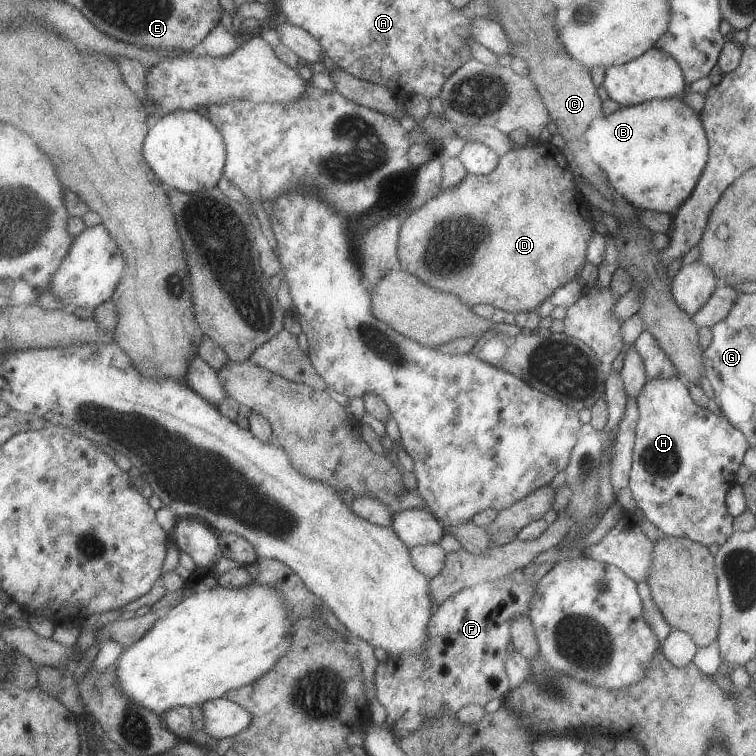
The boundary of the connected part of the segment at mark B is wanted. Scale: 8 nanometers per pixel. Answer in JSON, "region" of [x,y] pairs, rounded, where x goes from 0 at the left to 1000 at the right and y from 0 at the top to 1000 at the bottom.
{"region":[[[901,127],[861,131],[833,142],[821,139],[816,146],[808,148],[808,151],[796,151],[795,159],[792,159],[792,156],[786,156],[782,160],[782,164],[776,167],[775,184],[776,201],[782,204],[784,214],[787,214],[787,217],[800,229],[806,245],[808,245],[811,251],[815,255],[819,255],[820,259],[840,276],[862,278],[882,283],[893,280],[893,278],[896,278],[896,275],[903,270],[903,266],[914,257],[914,253],[937,210],[937,185],[925,149],[918,147],[913,140],[909,140],[909,136],[902,134]]]}

